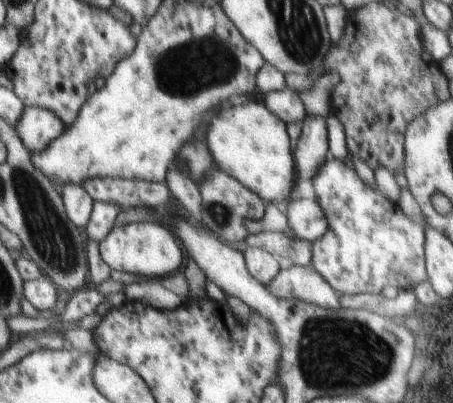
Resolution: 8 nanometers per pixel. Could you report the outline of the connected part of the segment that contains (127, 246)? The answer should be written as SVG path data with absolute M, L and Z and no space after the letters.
M142 221L113 227L100 244L100 256L111 270L132 273L141 278L154 277L161 279L162 275L173 273L182 265L184 255L174 235L159 222Z

